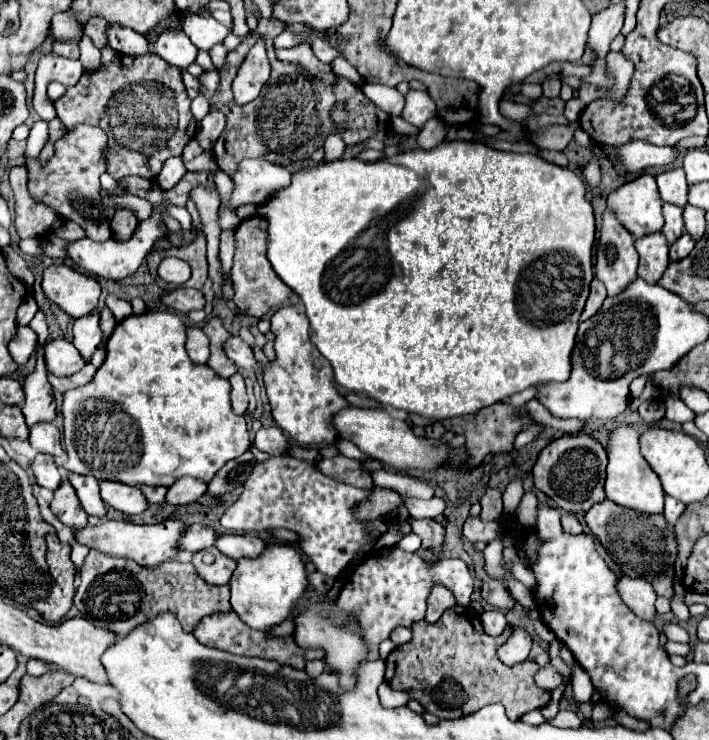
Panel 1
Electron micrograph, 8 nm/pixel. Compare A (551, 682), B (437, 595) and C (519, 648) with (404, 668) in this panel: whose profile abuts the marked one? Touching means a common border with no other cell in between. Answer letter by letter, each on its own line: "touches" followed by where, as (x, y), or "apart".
A: touches (538, 685)
B: touches (440, 617)
C: touches (500, 659)

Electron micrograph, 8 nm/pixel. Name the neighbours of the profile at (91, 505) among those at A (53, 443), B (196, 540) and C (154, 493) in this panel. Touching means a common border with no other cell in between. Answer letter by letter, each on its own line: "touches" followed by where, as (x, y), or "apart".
A: apart
B: apart
C: apart

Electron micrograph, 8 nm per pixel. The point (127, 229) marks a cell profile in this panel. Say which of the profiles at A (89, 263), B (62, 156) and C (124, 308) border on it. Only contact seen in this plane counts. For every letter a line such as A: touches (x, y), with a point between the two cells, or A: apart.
A: touches (128, 239)
B: touches (113, 214)
C: apart

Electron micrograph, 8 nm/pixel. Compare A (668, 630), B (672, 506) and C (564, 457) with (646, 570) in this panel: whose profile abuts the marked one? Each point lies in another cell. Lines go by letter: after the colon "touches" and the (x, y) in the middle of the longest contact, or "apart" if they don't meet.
A: apart
B: touches (666, 522)
C: touches (595, 504)

